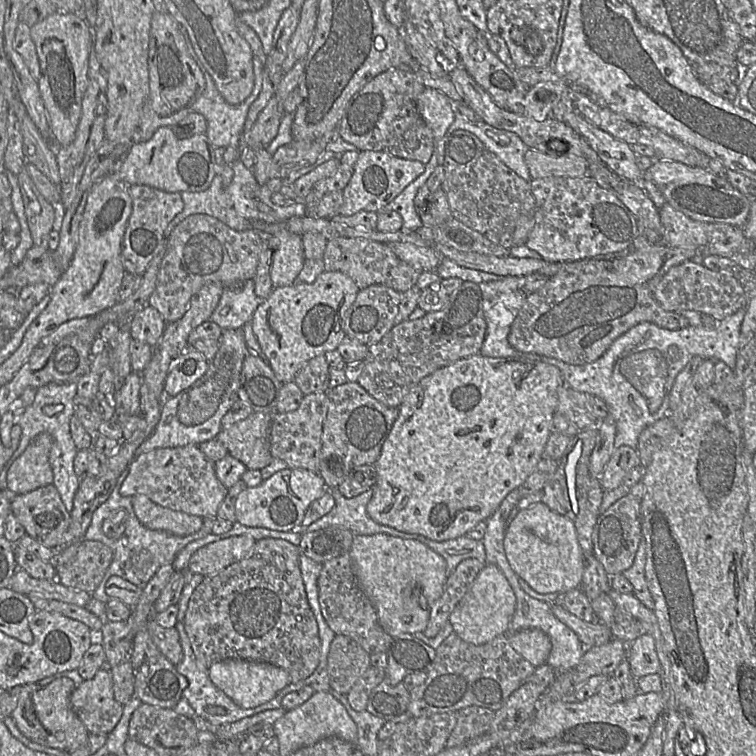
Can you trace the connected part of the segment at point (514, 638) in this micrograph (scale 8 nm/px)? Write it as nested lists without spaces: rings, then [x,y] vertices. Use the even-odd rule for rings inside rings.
[[[525,629],[506,635],[513,649],[533,666],[538,667],[547,662],[552,643],[542,630]]]

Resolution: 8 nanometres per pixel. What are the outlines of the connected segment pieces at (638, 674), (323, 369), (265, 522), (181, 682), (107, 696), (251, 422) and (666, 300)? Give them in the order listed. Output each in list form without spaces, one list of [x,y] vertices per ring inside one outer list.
[[[646,633],[639,636],[627,646],[627,660],[631,673],[636,679],[659,673],[660,662],[656,652],[655,640],[650,634]]]
[[[324,355],[310,360],[296,375],[294,383],[304,395],[329,391],[329,365]]]
[[[301,468],[275,472],[252,488],[239,493],[235,502],[236,521],[248,527],[263,527],[277,531],[297,531],[310,504],[328,491],[323,478]]]
[[[162,654],[143,663],[134,671],[134,677],[135,696],[156,707],[174,708],[188,686],[187,678]]]
[[[109,669],[97,671],[91,679],[75,687],[71,706],[89,733],[108,735],[119,722],[123,705],[114,698]]]
[[[254,412],[246,419],[221,427],[215,438],[247,469],[261,470],[273,459],[270,453],[272,416],[273,412]]]
[[[693,260],[670,268],[657,284],[654,298],[666,311],[696,311],[699,314],[710,315],[718,322],[747,306],[747,295],[733,274],[728,271],[710,270]]]

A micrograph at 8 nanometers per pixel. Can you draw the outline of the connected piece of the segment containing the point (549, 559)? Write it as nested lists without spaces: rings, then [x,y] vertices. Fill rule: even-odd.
[[[539,502],[527,508],[512,510],[504,537],[507,560],[518,578],[540,594],[565,594],[581,588],[585,558],[574,523]]]

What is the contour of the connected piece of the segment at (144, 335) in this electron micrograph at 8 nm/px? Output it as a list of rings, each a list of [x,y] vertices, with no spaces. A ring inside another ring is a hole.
[[[147,304],[130,321],[131,338],[155,347],[166,324],[160,313]]]

